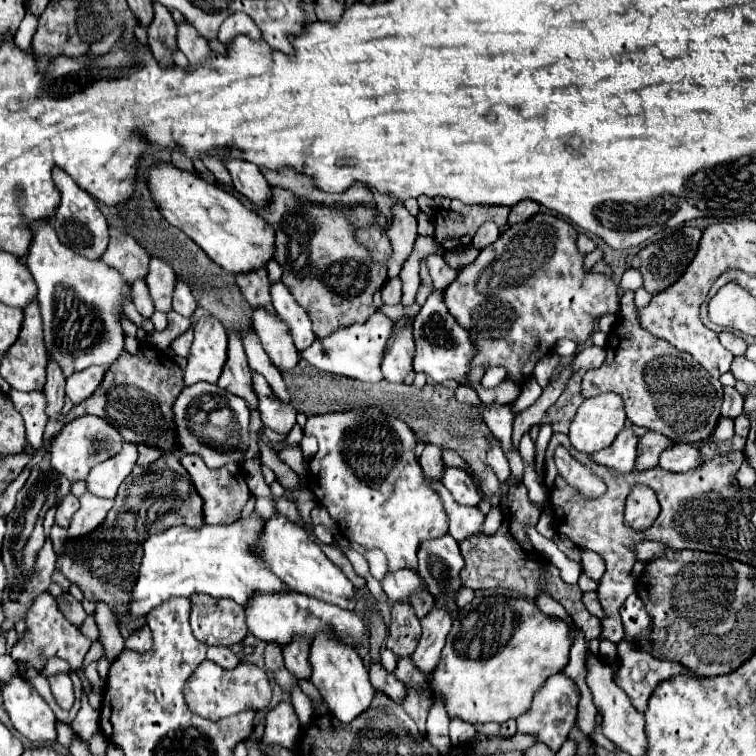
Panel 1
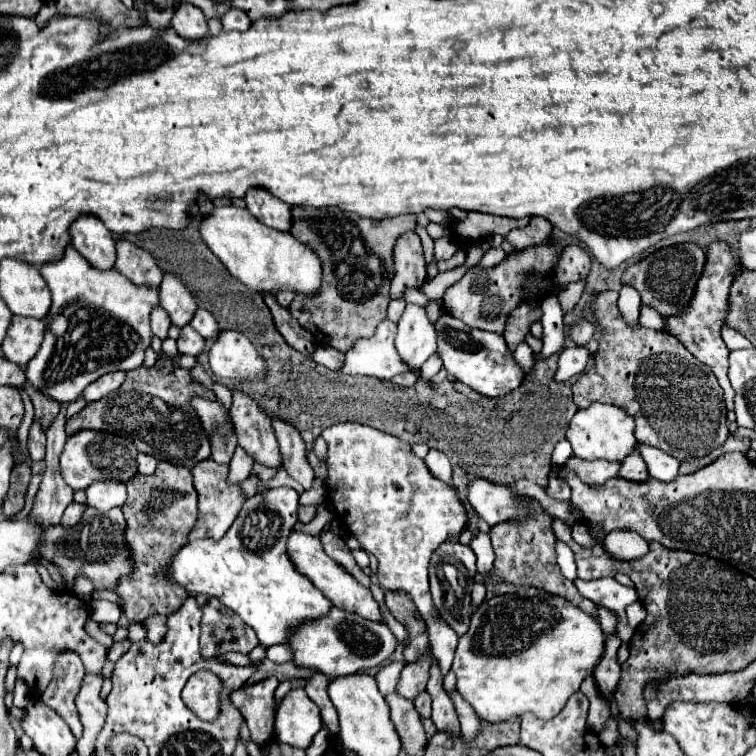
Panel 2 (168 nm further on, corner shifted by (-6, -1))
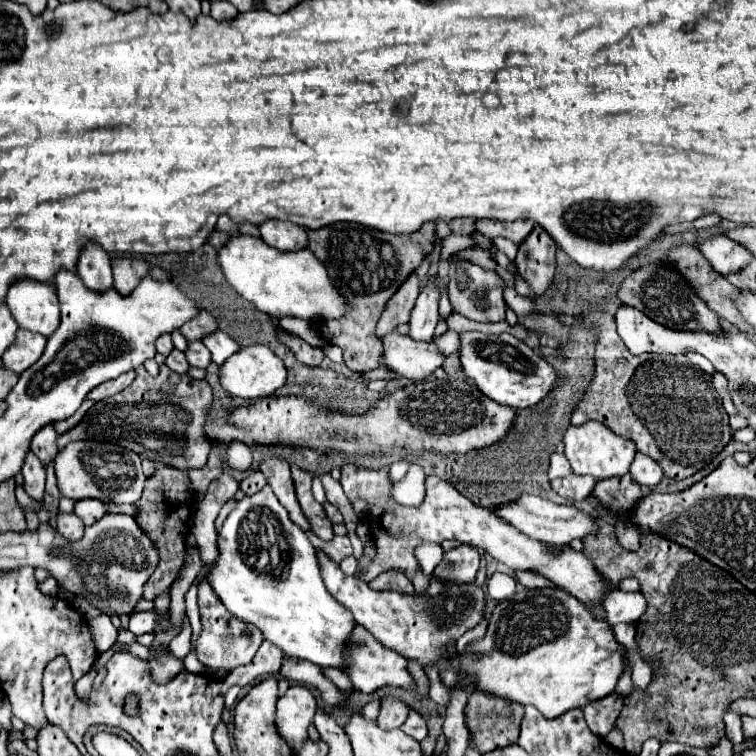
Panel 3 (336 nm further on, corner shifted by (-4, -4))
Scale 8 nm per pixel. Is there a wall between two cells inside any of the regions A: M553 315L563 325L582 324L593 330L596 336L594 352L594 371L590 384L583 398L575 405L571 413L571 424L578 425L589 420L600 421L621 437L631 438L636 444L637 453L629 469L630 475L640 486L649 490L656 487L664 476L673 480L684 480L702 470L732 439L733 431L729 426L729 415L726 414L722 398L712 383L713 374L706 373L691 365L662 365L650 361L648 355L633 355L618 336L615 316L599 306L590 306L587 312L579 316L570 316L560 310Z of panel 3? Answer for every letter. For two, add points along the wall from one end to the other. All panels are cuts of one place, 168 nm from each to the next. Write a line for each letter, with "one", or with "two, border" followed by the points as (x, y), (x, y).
A: two, border (637, 452), (643, 452), (652, 458), (659, 465), (664, 475)

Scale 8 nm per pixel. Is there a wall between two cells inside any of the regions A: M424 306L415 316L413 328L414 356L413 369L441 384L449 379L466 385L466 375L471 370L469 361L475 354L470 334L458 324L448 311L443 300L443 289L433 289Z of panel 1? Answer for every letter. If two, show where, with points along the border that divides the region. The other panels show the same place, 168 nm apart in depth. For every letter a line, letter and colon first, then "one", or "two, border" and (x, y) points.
A: one

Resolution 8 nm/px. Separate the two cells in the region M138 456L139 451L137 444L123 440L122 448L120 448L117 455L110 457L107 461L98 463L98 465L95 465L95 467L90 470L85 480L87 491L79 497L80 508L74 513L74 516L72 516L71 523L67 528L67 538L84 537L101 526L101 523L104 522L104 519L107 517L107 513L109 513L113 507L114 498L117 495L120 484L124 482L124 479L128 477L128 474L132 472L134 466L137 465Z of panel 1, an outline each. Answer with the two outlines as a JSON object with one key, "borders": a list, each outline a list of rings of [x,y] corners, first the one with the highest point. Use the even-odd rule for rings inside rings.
{"borders":[[[[123,440],[117,455],[90,470],[85,480],[87,491],[97,497],[115,498],[120,484],[137,465],[138,456],[137,444]]],[[[86,491],[79,497],[80,508],[67,528],[67,538],[79,538],[99,528],[114,504],[114,498],[97,497]]]]}

